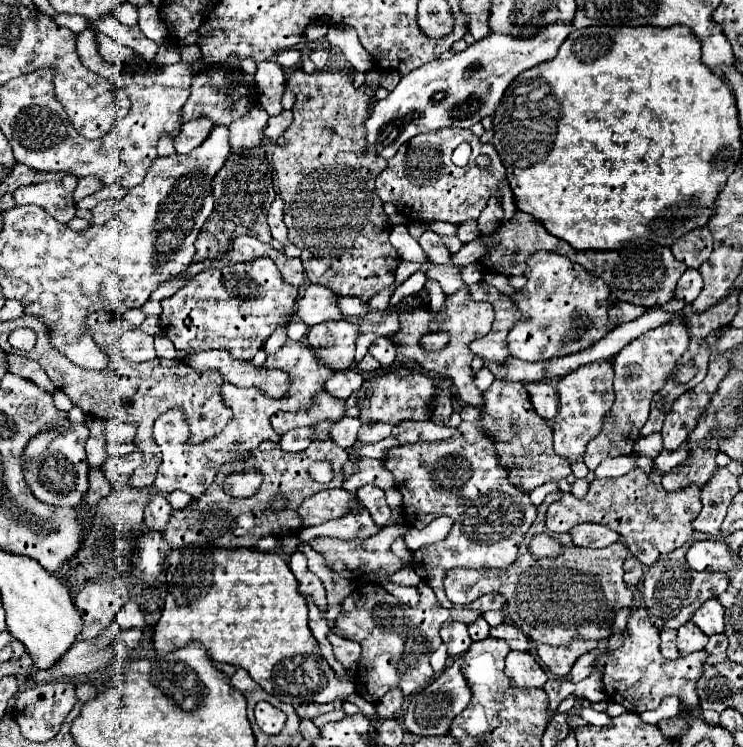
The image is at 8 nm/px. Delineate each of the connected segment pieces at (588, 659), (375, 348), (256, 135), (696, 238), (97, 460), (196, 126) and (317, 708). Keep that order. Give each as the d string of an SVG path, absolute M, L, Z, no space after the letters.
M600 641L594 651L582 655L582 657L574 663L574 667L572 667L572 671L570 671L572 683L580 683L582 679L586 679L586 677L592 673L592 669L594 669L594 659L596 659L598 655L602 655L604 651L606 651L606 641Z
M376 337L376 341L372 343L372 355L376 361L380 361L382 367L392 365L392 361L396 359L396 347L394 343L390 343L388 337Z
M260 105L254 111L250 111L250 115L246 115L246 119L238 119L236 123L232 123L228 127L232 151L262 147L266 125L268 125L268 113Z
M696 227L684 233L670 249L686 267L698 269L712 253L712 233L708 227Z
M92 415L86 417L86 425L90 429L90 437L86 441L86 459L90 467L102 467L108 459L106 451L106 437L104 437L104 421L94 419Z
M194 119L190 123L184 123L178 135L174 137L176 153L182 153L182 155L190 153L194 147L198 147L206 139L210 129L212 129L212 123L208 119Z
M302 703L302 705L296 707L296 713L298 713L302 719L314 719L314 717L322 715L324 709L328 709L328 707L320 705L320 703Z

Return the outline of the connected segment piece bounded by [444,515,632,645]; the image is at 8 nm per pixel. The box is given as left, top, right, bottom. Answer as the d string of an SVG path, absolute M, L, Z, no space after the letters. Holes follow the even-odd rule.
M540 515L536 519L536 527L532 525L530 531L524 535L524 541L520 543L520 555L506 571L498 571L498 569L452 569L452 571L448 571L448 575L444 579L444 589L446 589L448 599L452 603L468 605L474 599L478 599L480 595L486 595L488 591L502 593L506 597L506 603L508 603L510 619L534 643L568 645L574 639L596 639L596 641L608 639L608 635L612 631L612 621L614 621L614 607L618 605L618 611L620 611L620 609L624 609L624 607L628 609L632 605L632 589L622 581L622 575L624 575L622 563L628 557L626 545L622 541L616 541L616 543L602 547L602 549L576 547L568 533L558 535L558 533L548 531L540 519L544 519L544 517ZM540 533L546 533L546 535L550 535L562 543L562 553L558 557L538 559L528 551L532 537L540 535Z

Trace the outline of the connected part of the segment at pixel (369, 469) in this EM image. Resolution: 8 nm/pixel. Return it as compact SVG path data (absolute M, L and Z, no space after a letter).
M362 459L360 461L360 473L352 475L342 487L350 489L350 491L356 491L364 483L378 483L378 487L384 489L384 491L394 487L392 475L386 469L382 469L380 461L374 461L374 459Z

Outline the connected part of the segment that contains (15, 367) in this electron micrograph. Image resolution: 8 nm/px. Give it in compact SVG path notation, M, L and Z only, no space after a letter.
M8 355L8 371L16 373L20 377L28 377L32 383L38 383L40 389L46 389L50 395L56 391L56 387L50 383L46 371L42 371L42 367L26 357L18 357L18 355Z

